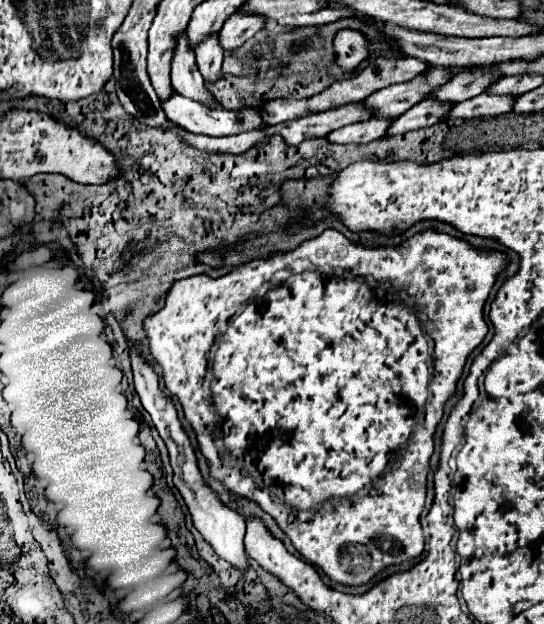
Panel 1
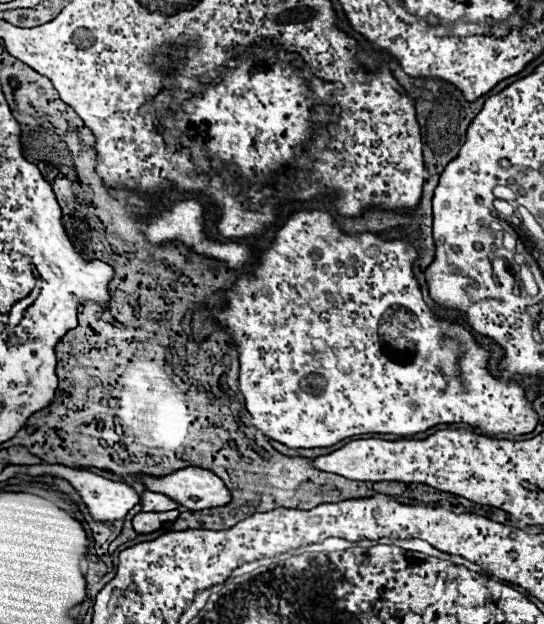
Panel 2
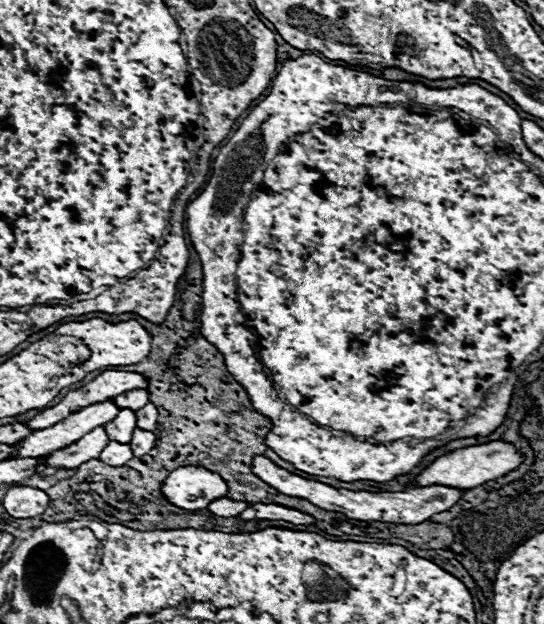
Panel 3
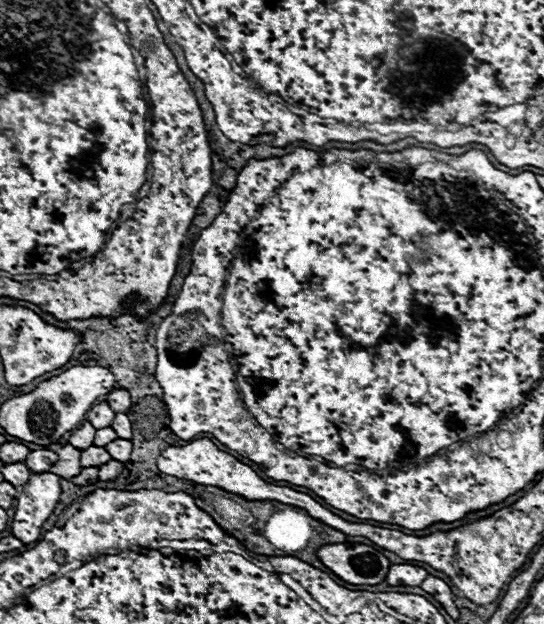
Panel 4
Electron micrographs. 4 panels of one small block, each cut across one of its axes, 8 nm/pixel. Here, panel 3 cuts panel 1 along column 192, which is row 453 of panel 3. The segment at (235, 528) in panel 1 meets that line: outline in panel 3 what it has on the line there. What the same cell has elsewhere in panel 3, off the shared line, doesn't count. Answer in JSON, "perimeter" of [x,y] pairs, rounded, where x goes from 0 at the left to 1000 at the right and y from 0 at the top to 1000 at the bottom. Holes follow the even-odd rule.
{"perimeter":[[[897,708],[886,715],[864,715],[864,718],[849,718],[849,721],[835,721],[824,724],[816,731],[809,731],[798,744],[790,744],[776,760],[768,760],[765,766],[765,779],[835,779],[835,782],[875,782],[886,779],[890,772],[912,769],[930,763],[934,756],[949,753],[956,744],[963,740],[963,728],[956,721],[945,718],[945,712],[934,708]]]}

